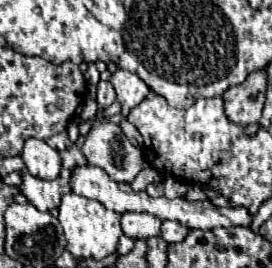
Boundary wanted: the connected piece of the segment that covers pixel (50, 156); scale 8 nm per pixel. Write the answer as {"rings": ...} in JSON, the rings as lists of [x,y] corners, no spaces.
{"rings":[[[29,138],[25,140],[21,158],[25,162],[25,170],[31,176],[37,176],[41,180],[55,180],[61,170],[61,158],[59,152],[53,150],[45,140]]]}

